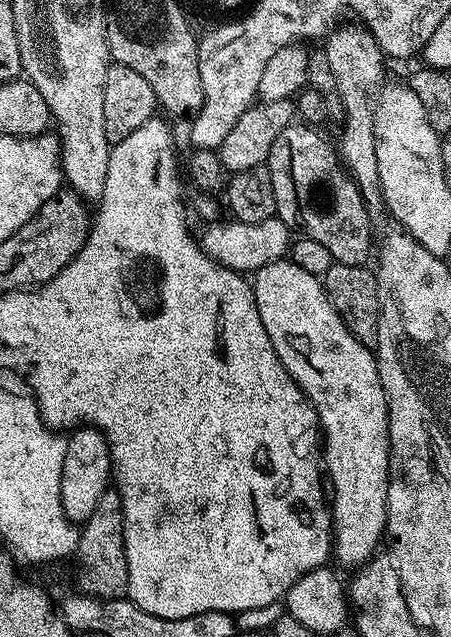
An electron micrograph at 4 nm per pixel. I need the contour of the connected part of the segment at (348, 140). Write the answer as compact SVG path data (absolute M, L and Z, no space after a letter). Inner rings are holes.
M357 28L358 30L342 29L335 29L324 42L324 49L328 56L328 65L332 68L332 76L336 76L336 88L342 101L342 139L336 142L336 146L340 151L341 161L344 163L350 177L357 184L359 192L362 193L362 199L366 201L366 209L370 211L371 215L378 216L378 213L383 213L384 203L382 200L382 185L380 184L380 168L376 168L374 99L376 97L376 91L384 82L384 79L382 79L384 55L381 48L376 44L374 37L365 28Z

